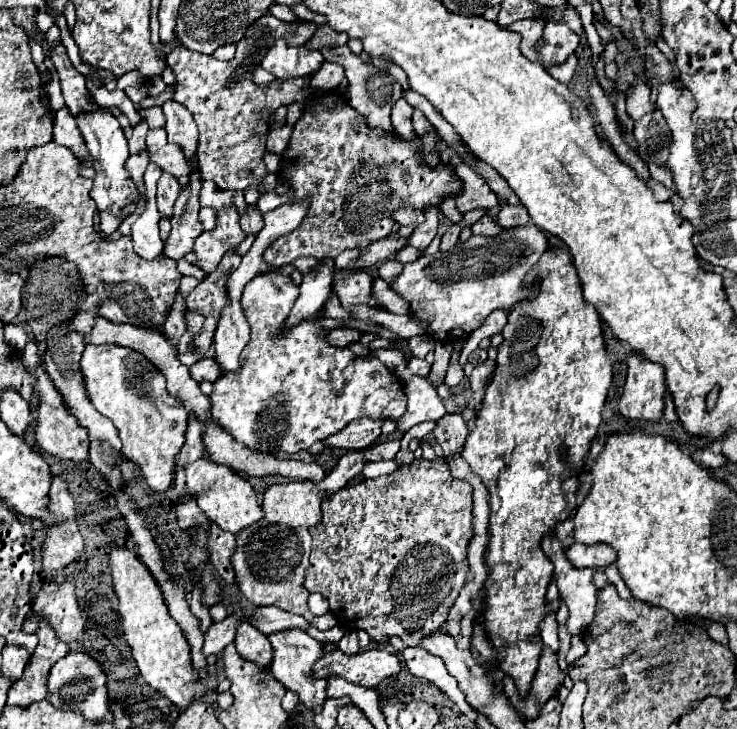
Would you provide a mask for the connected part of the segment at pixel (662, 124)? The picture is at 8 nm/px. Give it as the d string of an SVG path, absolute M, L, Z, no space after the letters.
M660 109L646 113L634 125L634 137L638 141L638 155L648 165L654 161L654 151L670 147L670 129Z

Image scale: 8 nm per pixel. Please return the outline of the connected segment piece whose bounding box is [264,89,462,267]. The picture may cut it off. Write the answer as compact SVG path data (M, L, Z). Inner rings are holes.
M338 89L332 91L314 91L306 103L300 119L294 125L290 143L282 153L280 163L280 179L288 183L292 189L292 201L310 199L308 213L298 229L278 237L270 247L264 251L264 261L272 267L282 267L286 263L294 263L300 257L316 257L334 259L346 249L366 247L378 239L388 237L394 231L396 221L392 213L400 207L414 207L424 211L426 207L438 207L444 197L458 197L462 193L462 179L456 175L454 167L442 161L442 151L438 151L438 165L430 167L422 157L422 137L416 135L414 139L402 139L396 131L380 131L370 129L366 119L348 105L344 93Z

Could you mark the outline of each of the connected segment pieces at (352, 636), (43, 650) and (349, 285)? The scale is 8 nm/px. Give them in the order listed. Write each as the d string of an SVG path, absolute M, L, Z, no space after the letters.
M347 631L339 641L338 647L348 655L354 655L359 652L358 637L356 631Z
M40 629L38 633L38 647L32 653L32 659L24 671L24 677L16 681L8 691L8 705L20 705L26 707L34 701L46 699L46 677L50 667L68 655L68 645L62 641L56 641L58 649L50 649L50 629Z
M342 269L336 273L332 291L338 295L342 309L350 309L356 303L366 303L366 305L378 305L370 297L370 287L372 287L372 277L366 271L354 269Z

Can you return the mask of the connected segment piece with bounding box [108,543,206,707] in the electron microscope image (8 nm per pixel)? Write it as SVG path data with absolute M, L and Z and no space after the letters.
M110 545L108 567L112 575L112 585L118 595L118 615L122 619L124 637L132 649L132 657L144 677L144 681L168 697L178 707L188 707L194 697L206 693L206 687L200 683L198 671L192 667L190 645L182 635L180 625L170 617L164 603L162 591L148 571L148 567L126 547Z

